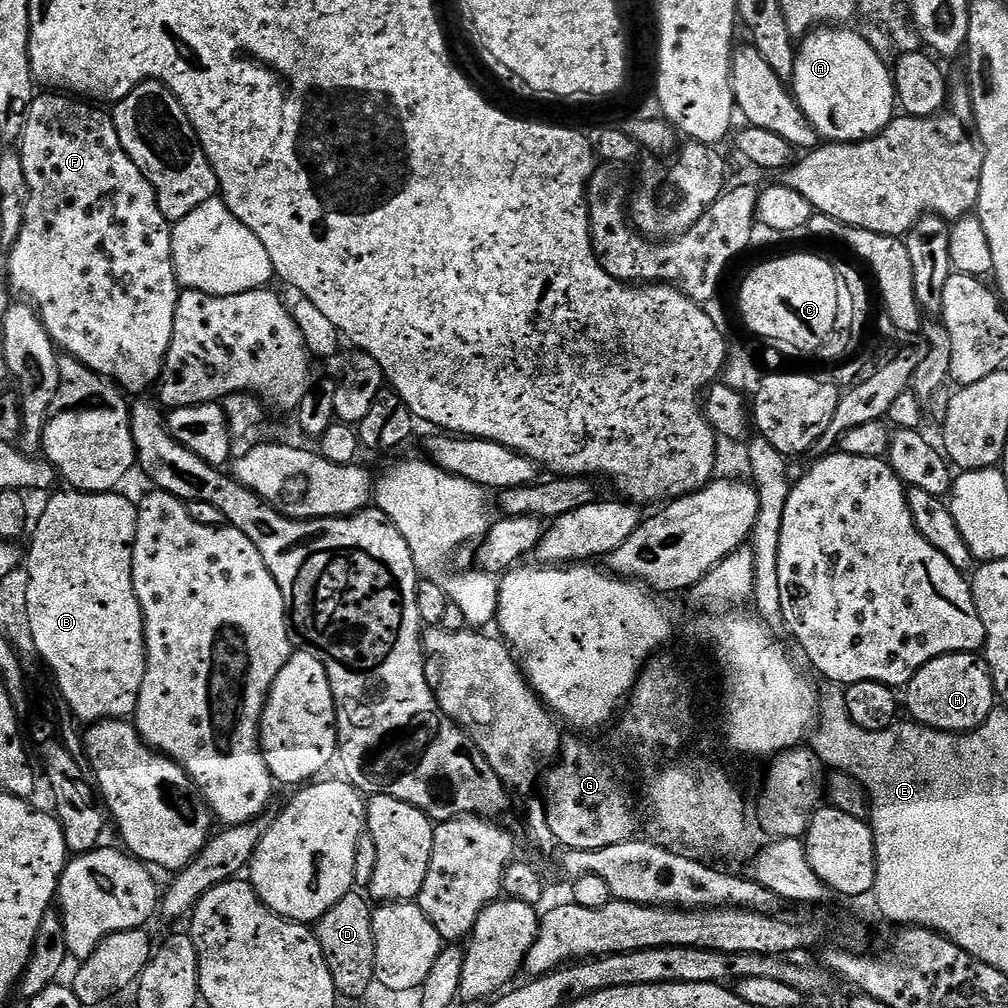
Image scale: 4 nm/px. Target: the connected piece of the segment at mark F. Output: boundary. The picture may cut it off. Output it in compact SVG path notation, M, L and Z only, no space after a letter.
M52 90L45 91L43 94L37 95L28 108L26 126L18 141L22 170L26 174L28 205L24 211L18 242L12 244L12 250L6 256L9 280L7 283L15 295L16 292L20 295L17 297L23 298L36 309L41 322L50 334L52 343L61 353L72 356L98 375L105 376L125 393L147 393L144 391L152 383L153 387L161 379L164 371L164 355L168 353L170 338L174 334L174 314L178 310L178 298L182 291L180 283L176 280L172 261L172 224L162 214L156 201L156 191L152 189L142 170L138 170L138 166L134 166L134 162L126 154L126 150L122 150L122 142L118 138L118 130L114 126L111 115L95 103L85 102L68 94L57 94Z

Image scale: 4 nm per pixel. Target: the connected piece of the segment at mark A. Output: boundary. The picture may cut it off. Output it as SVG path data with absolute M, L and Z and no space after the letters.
M821 26L803 37L796 49L790 91L806 118L816 127L816 133L828 142L862 141L874 137L891 123L898 108L893 69L884 65L883 58L872 49L866 37L850 29L848 26Z

